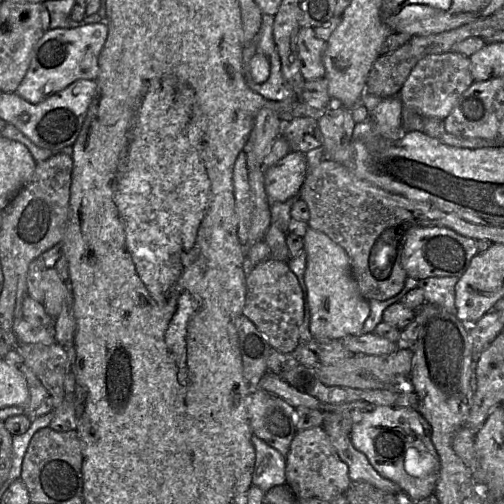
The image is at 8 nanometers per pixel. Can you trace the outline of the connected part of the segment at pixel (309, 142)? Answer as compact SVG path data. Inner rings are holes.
M303 117L291 120L282 125L281 135L288 142L292 151L307 153L322 148L317 119Z

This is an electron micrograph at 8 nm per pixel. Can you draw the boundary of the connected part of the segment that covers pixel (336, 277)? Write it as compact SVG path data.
M311 227L307 229L303 241L306 252L304 281L313 339L339 341L345 336L363 333L364 323L370 314L370 305L361 295L351 274L347 253L326 234Z

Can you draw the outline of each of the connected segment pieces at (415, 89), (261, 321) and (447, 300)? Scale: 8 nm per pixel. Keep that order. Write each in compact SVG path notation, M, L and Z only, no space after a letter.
M448 52L428 55L421 59L400 90L399 97L403 103L403 130L422 132L425 119L445 120L456 102L474 82L468 56Z
M273 258L249 267L243 315L256 325L274 349L283 354L293 354L300 344L300 328L304 316L302 287L297 277L288 262Z
M428 277L419 281L426 303L438 305L450 313L456 312L455 286L458 277Z

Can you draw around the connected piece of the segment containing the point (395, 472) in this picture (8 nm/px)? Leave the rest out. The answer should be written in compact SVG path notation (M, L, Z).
M375 406L369 411L364 411L362 418L352 425L350 438L354 447L367 457L374 469L381 476L399 485L413 501L435 494L440 463L432 442L431 426L419 410L412 407Z

